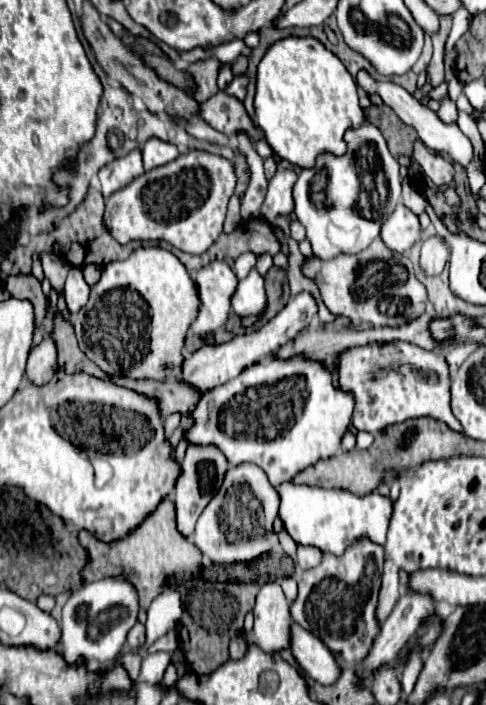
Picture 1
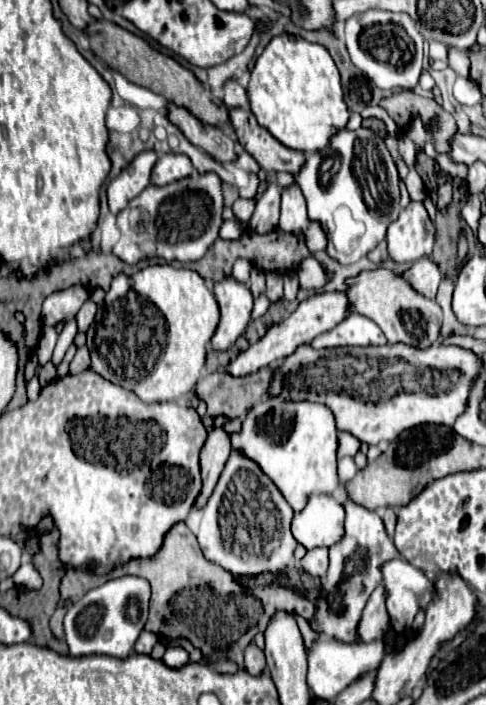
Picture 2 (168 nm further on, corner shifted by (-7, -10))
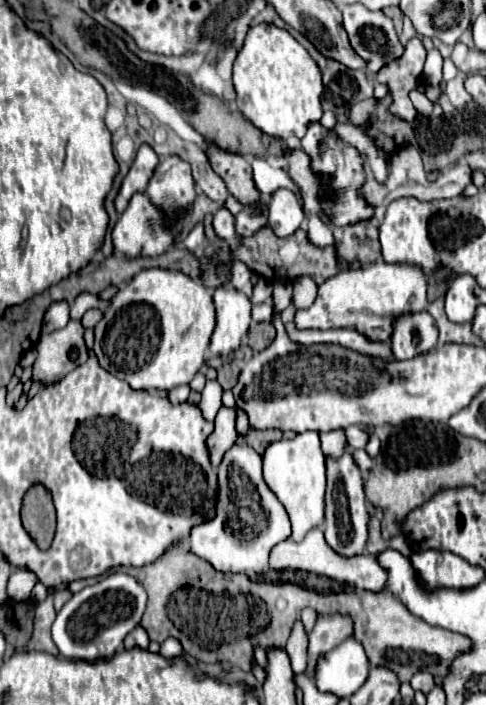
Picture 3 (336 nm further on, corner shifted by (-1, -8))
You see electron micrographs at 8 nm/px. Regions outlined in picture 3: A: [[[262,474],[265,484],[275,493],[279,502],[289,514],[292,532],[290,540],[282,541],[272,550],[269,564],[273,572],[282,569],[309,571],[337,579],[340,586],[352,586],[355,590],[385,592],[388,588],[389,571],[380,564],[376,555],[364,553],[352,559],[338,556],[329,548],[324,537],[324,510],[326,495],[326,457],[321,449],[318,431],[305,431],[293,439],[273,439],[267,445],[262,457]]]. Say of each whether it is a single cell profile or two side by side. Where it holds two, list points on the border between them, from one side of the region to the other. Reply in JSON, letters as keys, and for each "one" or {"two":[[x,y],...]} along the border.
{"A":{"two":[[322,527],[313,527],[297,541],[290,540]]}}

